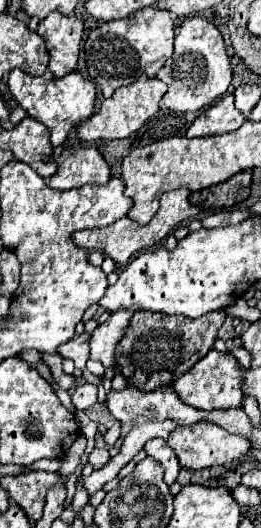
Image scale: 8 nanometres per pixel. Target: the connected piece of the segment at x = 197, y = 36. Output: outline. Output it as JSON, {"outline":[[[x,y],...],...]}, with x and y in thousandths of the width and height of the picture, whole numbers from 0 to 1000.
{"outline":[[[770,30],[709,34],[670,64],[670,98],[640,110],[632,125],[602,136],[602,148],[625,152],[648,170],[625,182],[632,205],[663,212],[755,212],[824,197],[885,159],[885,121],[862,98],[854,72],[839,57]]]}

